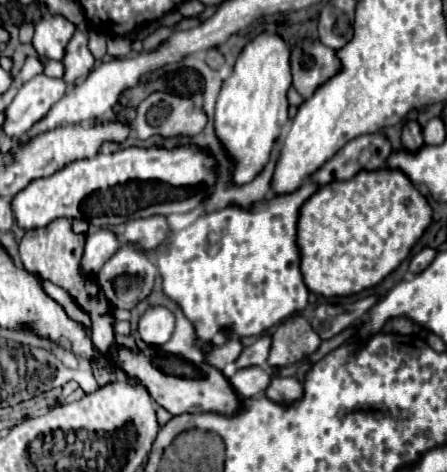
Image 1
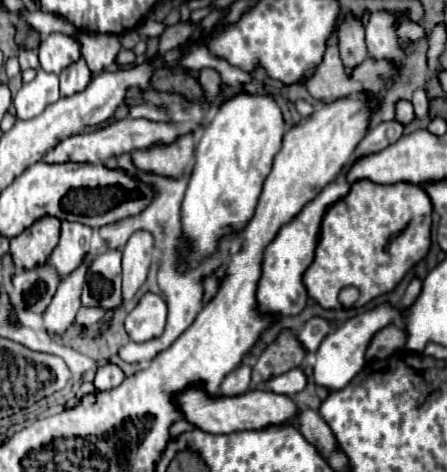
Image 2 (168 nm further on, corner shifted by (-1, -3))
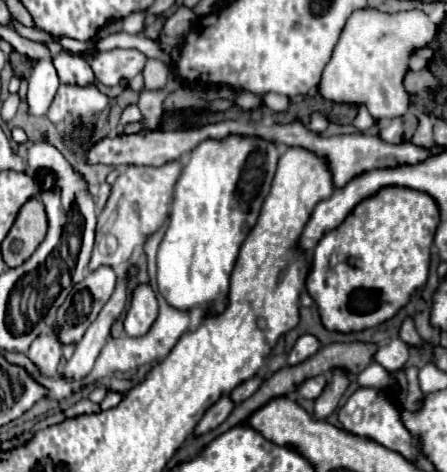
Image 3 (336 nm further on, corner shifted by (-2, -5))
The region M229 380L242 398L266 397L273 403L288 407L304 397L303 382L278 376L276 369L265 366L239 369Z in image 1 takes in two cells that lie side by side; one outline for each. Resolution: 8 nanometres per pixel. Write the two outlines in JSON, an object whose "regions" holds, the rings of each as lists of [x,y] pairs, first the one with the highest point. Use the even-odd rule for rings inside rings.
{"regions":[[[[253,366],[239,369],[229,380],[237,395],[242,398],[265,398],[266,390],[276,375],[276,369]]],[[[276,375],[266,390],[266,398],[285,407],[301,401],[303,397],[303,382],[291,377],[284,378]]]]}

